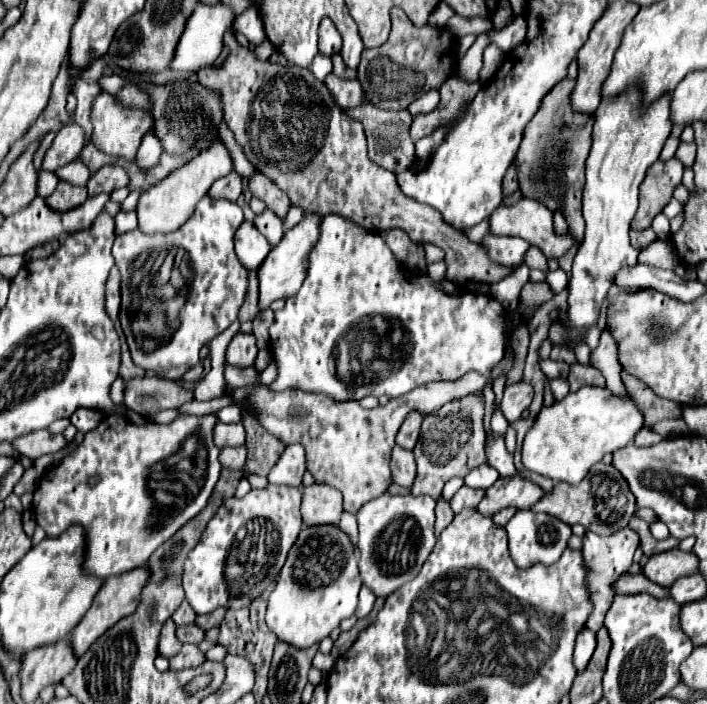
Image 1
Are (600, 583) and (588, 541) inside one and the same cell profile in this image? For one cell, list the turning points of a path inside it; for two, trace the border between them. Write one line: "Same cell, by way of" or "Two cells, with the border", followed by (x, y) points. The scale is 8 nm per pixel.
Same cell, by way of (604, 575)

